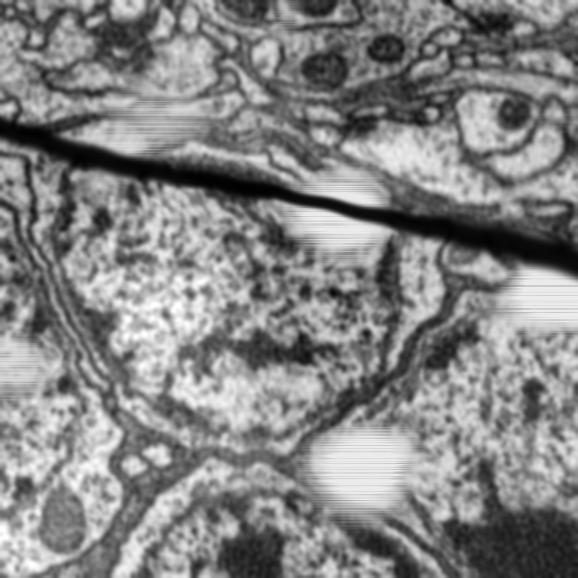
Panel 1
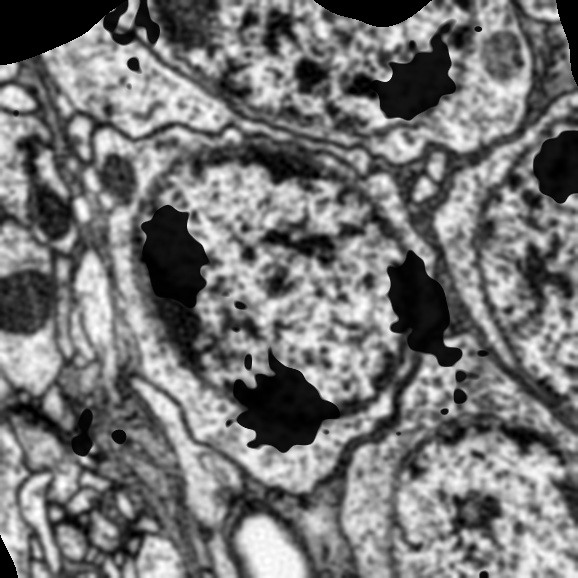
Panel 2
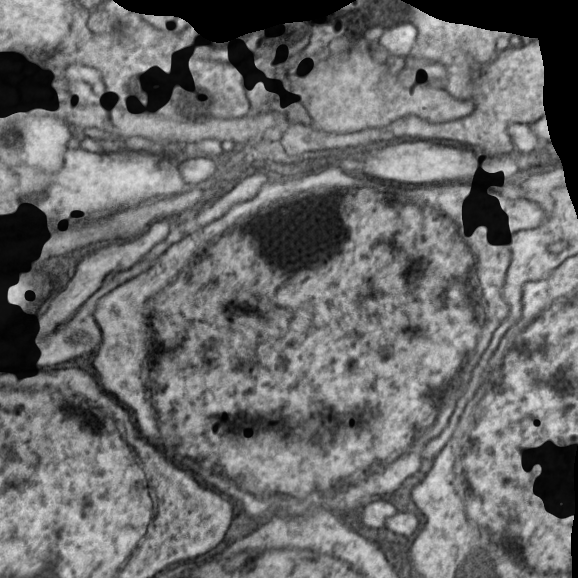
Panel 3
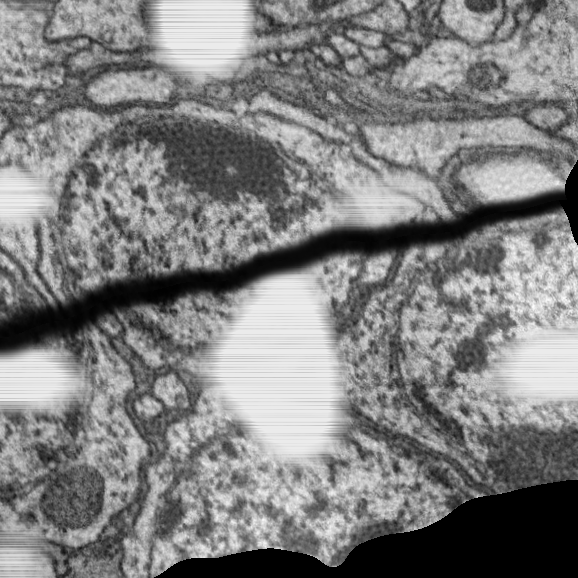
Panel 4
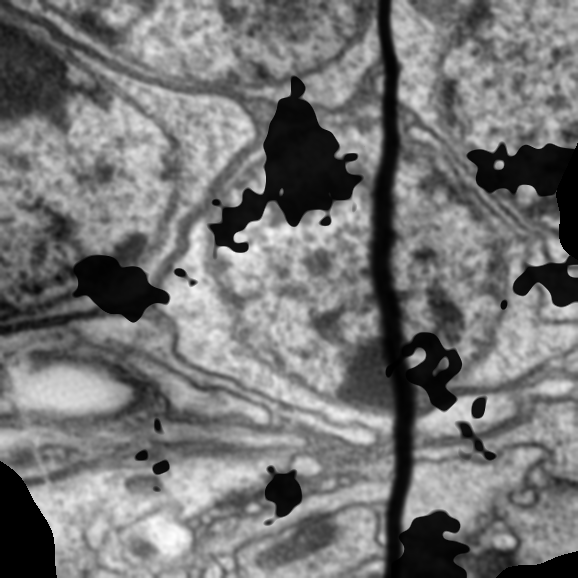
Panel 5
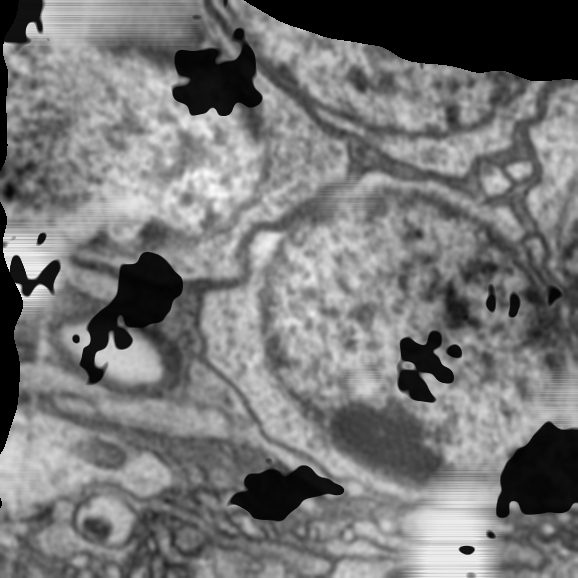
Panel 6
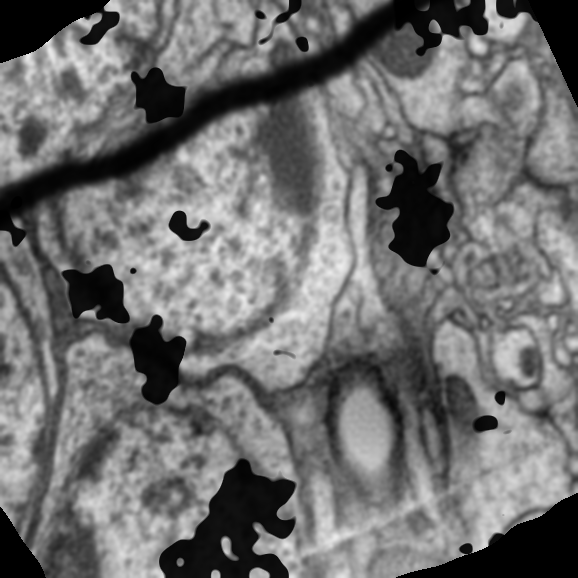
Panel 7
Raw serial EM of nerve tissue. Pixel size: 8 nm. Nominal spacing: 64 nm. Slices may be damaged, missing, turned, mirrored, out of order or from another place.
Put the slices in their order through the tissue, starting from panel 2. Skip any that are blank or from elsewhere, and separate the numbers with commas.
2, 7, 6, 4, 5, 3, 1

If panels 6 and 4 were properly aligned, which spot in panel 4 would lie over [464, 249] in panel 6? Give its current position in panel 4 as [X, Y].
[181, 312]

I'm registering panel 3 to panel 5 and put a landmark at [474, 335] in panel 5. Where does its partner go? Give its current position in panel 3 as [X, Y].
[439, 237]

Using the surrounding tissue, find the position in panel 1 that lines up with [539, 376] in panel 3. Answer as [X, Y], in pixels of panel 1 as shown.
[0, 311]

